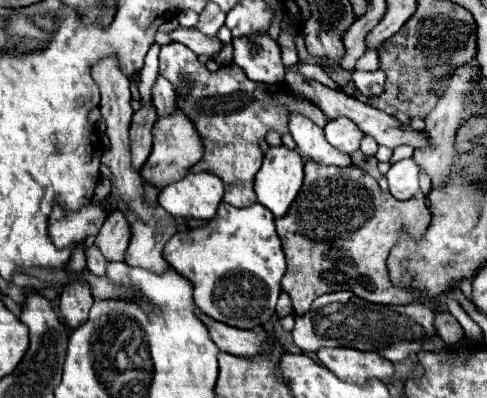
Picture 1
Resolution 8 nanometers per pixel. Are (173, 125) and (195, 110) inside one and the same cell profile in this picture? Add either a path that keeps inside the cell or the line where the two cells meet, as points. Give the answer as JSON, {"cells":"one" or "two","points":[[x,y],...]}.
{"cells":"two","points":[[177,109],[180,109],[181,113],[184,113],[185,117],[192,121],[198,136],[200,136],[201,145],[204,145],[204,155],[191,171]]}

